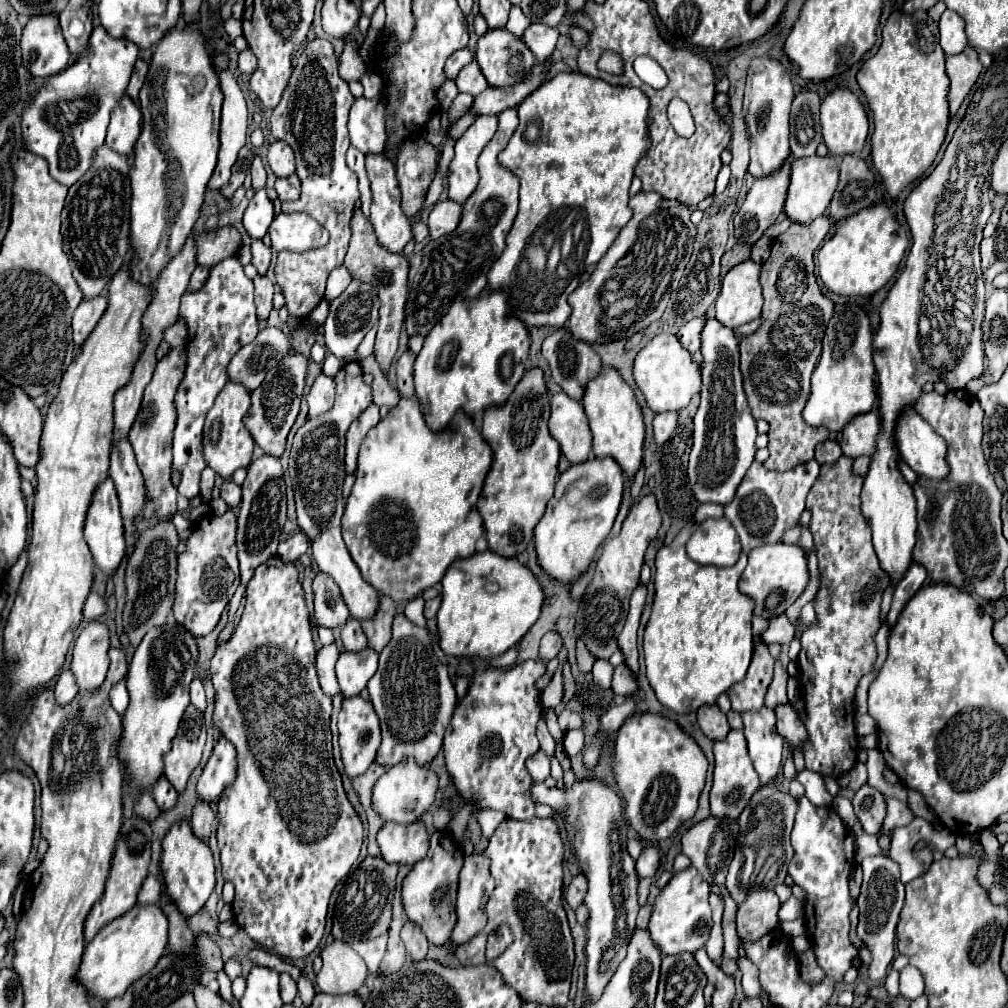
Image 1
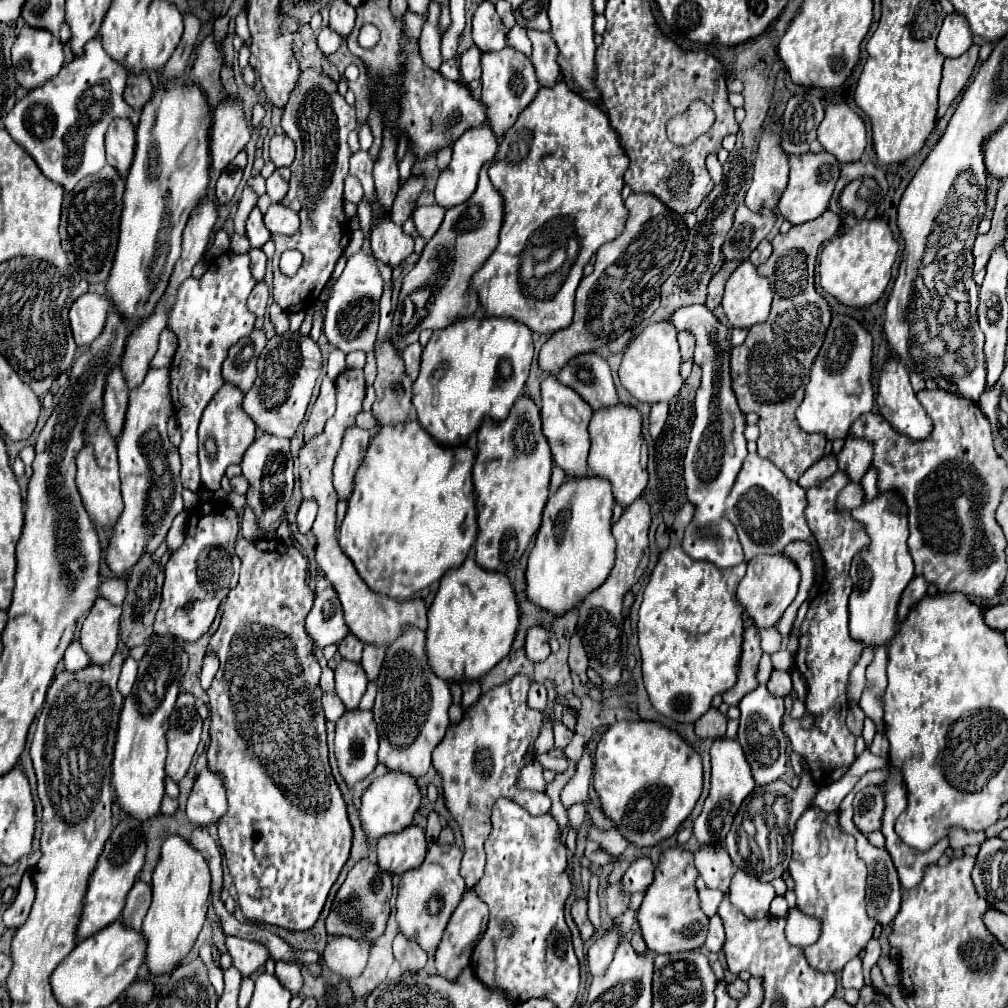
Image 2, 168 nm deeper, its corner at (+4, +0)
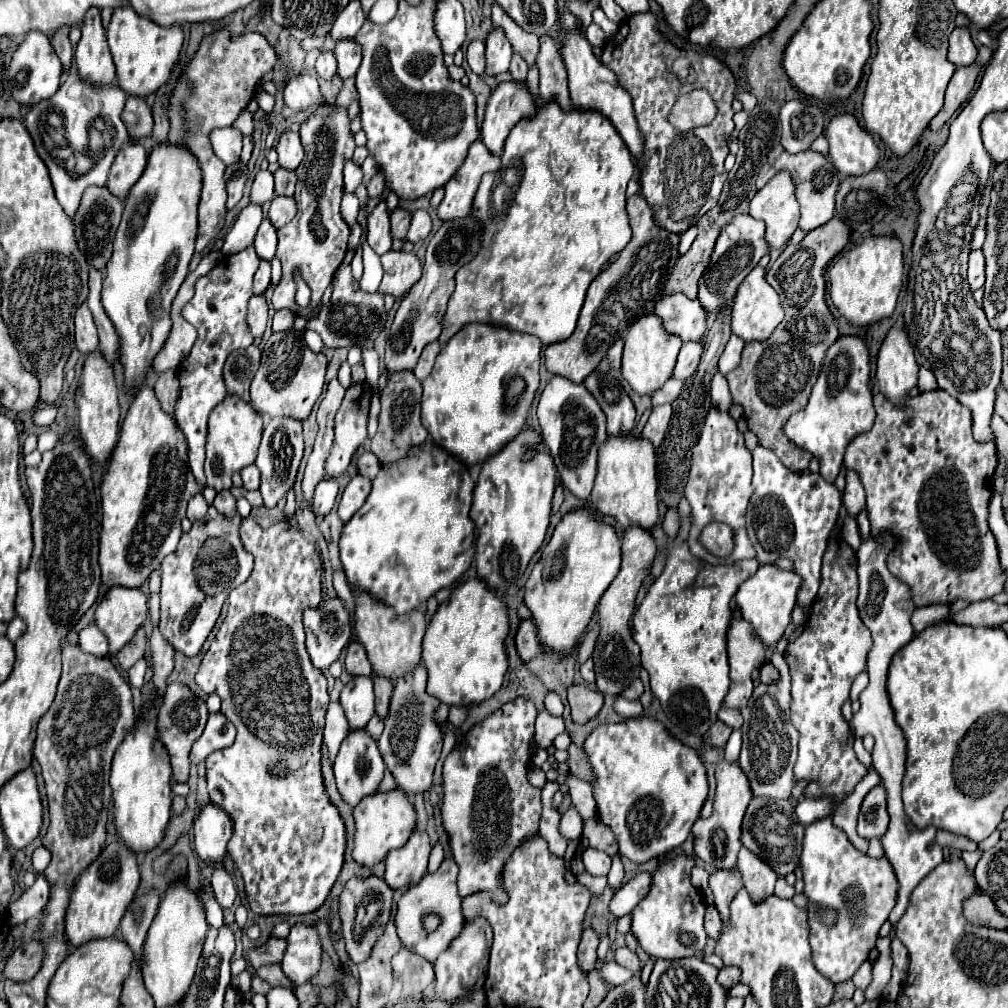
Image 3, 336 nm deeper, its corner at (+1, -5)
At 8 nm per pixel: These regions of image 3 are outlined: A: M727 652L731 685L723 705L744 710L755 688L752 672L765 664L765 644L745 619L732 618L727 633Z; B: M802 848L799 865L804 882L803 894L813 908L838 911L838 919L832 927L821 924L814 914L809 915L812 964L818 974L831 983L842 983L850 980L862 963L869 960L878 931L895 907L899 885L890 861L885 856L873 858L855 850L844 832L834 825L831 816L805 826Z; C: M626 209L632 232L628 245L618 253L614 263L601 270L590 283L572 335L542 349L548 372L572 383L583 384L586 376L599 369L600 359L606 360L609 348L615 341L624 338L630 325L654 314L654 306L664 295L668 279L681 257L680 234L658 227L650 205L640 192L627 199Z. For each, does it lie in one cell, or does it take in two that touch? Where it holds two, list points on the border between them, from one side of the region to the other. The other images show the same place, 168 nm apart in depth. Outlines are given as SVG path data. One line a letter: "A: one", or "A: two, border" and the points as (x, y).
A: one
B: one
C: one

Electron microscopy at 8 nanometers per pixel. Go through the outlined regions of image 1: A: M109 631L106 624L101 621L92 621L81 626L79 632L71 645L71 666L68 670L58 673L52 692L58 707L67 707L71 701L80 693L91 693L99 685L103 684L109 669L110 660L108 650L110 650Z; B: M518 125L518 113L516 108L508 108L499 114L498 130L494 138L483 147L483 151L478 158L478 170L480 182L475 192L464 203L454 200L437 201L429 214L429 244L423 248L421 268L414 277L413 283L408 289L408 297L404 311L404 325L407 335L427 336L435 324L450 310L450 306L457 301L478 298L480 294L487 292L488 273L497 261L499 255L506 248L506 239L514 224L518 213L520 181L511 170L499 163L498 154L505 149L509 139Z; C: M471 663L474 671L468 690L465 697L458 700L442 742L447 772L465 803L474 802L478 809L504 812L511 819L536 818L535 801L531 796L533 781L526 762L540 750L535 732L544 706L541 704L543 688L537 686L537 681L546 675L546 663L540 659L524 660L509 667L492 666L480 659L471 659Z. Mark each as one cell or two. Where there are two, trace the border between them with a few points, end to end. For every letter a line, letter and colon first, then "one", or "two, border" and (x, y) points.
A: two, border (68, 668), (73, 676), (76, 690), (79, 693)
B: two, border (463, 204), (462, 215), (456, 227), (449, 233), (436, 239), (429, 239)
C: one

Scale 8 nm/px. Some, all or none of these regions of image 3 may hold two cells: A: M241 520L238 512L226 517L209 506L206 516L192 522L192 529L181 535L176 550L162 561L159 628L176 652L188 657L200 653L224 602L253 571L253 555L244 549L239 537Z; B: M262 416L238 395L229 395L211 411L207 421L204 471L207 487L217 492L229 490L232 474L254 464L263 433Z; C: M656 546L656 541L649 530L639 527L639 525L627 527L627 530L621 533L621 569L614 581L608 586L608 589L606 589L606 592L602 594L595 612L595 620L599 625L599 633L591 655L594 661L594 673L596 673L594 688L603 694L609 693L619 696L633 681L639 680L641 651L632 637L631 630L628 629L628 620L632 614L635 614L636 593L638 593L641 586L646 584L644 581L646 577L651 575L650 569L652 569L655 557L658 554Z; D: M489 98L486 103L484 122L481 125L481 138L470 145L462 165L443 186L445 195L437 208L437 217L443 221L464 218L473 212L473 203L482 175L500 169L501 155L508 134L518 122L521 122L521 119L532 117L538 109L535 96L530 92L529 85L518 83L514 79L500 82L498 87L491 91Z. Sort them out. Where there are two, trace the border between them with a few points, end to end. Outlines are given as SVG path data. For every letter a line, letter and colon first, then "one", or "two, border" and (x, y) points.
A: one
B: one
C: one
D: two, border (481, 138), (481, 142), (491, 152), (500, 156)

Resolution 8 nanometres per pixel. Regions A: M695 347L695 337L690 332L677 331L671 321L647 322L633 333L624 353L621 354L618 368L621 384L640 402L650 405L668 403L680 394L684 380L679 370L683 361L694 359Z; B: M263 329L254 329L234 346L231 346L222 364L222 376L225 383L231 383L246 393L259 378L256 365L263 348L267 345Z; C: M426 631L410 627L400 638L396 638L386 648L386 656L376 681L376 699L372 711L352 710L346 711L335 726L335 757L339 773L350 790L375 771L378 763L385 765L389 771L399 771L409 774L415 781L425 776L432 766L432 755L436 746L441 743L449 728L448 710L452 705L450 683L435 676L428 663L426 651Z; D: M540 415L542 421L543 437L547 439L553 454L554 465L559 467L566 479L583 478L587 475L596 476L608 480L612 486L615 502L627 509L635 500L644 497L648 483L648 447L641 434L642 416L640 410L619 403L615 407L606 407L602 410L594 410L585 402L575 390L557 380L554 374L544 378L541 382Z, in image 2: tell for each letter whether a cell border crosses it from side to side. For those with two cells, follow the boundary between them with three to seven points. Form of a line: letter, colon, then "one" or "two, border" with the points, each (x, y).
A: two, border (678, 331), (677, 344), (682, 361)
B: one
C: two, border (372, 711), (376, 730), (378, 748)
D: two, border (594, 411), (591, 414), (587, 427), (589, 434), (587, 466), (590, 474)

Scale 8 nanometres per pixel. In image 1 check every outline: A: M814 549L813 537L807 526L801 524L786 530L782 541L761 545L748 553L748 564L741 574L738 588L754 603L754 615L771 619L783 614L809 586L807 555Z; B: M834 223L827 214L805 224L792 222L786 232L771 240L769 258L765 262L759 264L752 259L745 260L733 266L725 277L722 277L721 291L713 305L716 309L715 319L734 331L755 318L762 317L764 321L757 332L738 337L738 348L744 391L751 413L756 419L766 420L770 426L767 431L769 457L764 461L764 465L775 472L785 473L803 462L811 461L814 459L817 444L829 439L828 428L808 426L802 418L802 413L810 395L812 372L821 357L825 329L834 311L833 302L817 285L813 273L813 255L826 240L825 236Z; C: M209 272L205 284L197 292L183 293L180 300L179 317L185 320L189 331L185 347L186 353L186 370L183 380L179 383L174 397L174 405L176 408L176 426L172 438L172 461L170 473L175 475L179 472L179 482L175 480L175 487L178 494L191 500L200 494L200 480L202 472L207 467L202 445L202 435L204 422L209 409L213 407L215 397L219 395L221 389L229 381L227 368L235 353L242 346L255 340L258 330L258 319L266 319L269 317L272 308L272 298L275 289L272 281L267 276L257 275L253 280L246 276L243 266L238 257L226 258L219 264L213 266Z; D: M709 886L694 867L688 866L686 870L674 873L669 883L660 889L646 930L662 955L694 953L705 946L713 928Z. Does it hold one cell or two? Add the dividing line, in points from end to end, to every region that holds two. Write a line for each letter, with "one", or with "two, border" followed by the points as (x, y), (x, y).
A: two, border (782, 541), (797, 545), (807, 553)
B: two, border (762, 264), (759, 273), (763, 301), (760, 316)
C: two, border (253, 280), (253, 303), (255, 315), (258, 318)
D: one

